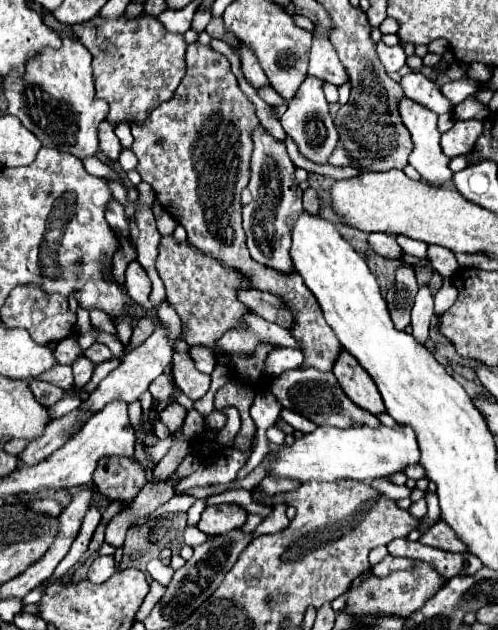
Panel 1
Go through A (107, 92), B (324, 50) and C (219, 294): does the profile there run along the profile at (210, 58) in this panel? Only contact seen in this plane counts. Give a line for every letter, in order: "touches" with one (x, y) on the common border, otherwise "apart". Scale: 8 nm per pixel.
A: touches (172, 94)
B: apart
C: touches (219, 263)

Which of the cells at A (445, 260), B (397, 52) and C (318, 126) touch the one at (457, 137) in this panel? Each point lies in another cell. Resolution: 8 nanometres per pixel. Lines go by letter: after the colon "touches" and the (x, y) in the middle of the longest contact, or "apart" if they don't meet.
A: apart
B: apart
C: apart

